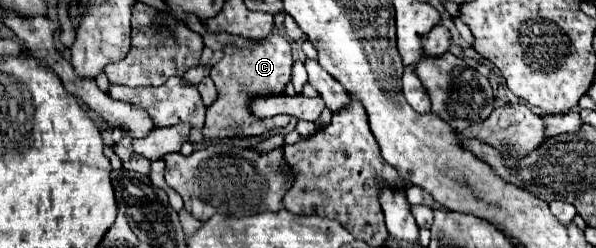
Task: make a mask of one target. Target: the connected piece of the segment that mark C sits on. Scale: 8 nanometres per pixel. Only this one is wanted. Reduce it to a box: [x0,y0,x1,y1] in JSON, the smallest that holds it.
[203,35,291,139]

